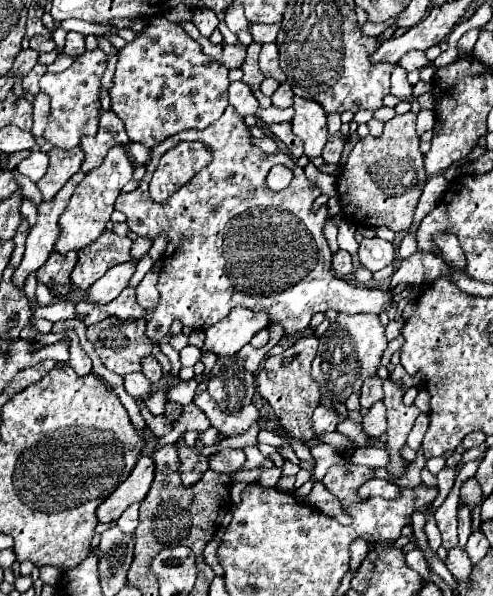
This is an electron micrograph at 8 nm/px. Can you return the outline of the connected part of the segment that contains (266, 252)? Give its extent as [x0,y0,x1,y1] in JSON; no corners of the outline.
[75,107,397,343]

